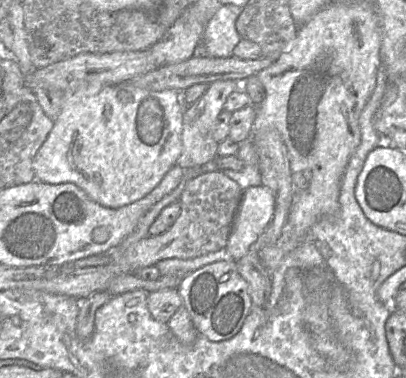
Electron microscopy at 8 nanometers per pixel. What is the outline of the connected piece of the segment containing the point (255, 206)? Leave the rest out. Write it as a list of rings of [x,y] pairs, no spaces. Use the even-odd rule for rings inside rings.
[[[264,185],[253,186],[243,191],[226,245],[229,259],[237,261],[249,252],[251,246],[269,224],[274,211],[275,197],[268,187]]]

